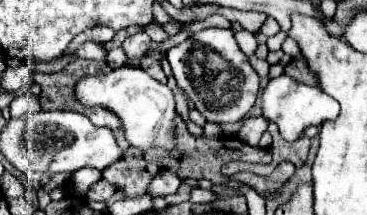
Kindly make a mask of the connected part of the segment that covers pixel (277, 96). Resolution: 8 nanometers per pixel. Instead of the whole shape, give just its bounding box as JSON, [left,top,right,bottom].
[262,75,338,143]

